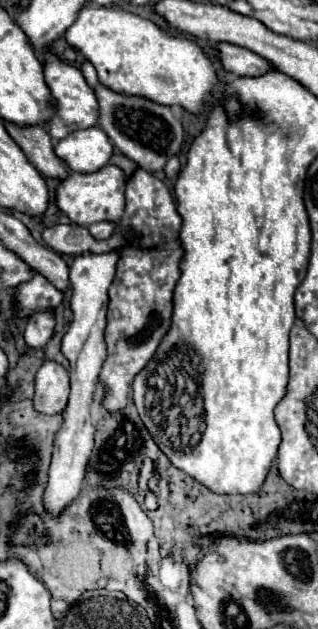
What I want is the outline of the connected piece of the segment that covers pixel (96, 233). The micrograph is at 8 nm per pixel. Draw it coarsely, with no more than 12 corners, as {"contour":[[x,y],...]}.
{"contour":[[112,222],[90,224],[88,230],[96,240],[104,240],[118,224]]}

